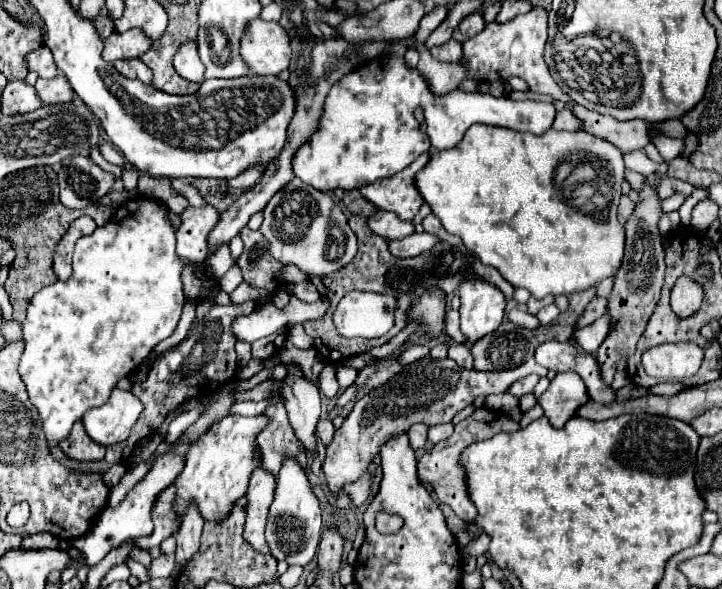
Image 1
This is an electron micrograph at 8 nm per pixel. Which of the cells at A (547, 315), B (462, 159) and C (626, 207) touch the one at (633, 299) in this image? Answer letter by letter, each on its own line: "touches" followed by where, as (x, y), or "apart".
A: apart
B: touches (623, 251)
C: touches (630, 215)

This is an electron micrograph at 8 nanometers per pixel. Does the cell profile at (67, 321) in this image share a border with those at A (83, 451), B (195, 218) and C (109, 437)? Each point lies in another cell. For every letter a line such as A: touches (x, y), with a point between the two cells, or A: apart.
A: touches (70, 431)
B: touches (175, 247)
C: touches (99, 406)

